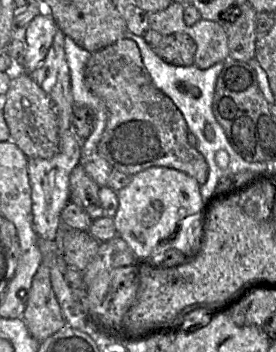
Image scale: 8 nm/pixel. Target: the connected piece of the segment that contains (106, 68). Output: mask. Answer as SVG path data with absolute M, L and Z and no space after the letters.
M124 37L93 52L85 67L84 79L107 109L108 119L97 152L113 170L133 176L149 167L163 166L188 174L200 185L207 180L207 162L190 144L190 131L182 113L154 85L135 41Z

